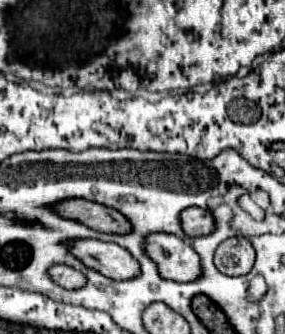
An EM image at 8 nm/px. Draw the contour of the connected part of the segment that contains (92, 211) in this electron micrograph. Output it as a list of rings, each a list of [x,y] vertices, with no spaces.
[[[64,200],[64,202],[56,204],[56,212],[60,212],[60,216],[64,216],[64,218],[78,220],[98,232],[128,234],[132,230],[132,224],[128,222],[128,218],[124,214],[120,214],[118,210],[108,208],[104,204],[90,202],[90,200]]]

